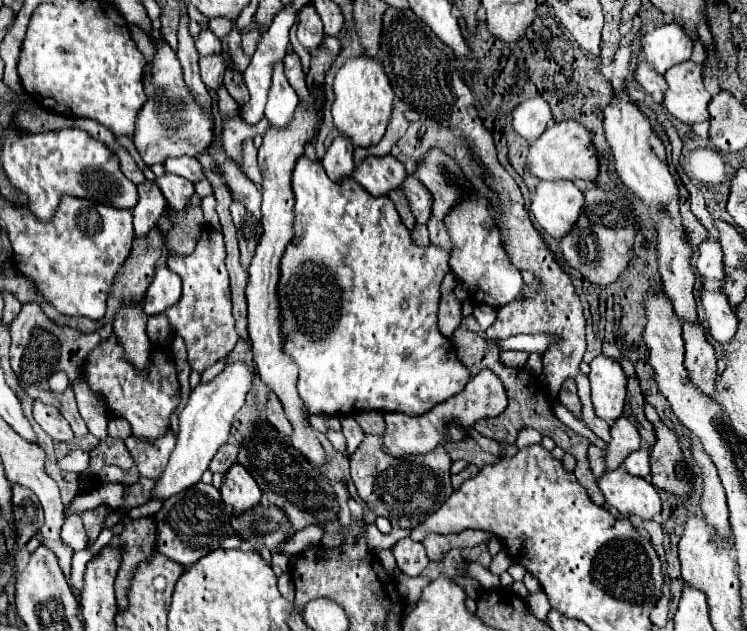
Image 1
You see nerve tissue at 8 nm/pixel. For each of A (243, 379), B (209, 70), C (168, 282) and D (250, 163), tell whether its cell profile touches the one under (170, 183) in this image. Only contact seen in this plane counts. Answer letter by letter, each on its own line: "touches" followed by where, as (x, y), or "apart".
A: apart
B: apart
C: apart
D: apart

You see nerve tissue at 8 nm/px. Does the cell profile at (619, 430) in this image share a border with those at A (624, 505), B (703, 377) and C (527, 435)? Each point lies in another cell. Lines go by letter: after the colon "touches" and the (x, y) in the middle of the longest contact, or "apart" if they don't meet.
A: touches (613, 469)
B: apart
C: apart

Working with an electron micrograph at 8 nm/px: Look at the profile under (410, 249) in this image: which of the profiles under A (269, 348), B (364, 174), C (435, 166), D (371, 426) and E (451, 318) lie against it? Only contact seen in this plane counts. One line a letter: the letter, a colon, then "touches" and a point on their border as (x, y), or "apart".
A: touches (277, 295)
B: touches (367, 190)
C: touches (440, 246)
D: touches (371, 410)
E: touches (436, 319)

